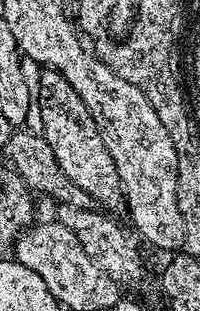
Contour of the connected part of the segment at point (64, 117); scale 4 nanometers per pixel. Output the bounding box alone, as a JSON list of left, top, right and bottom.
[37,68,124,212]

